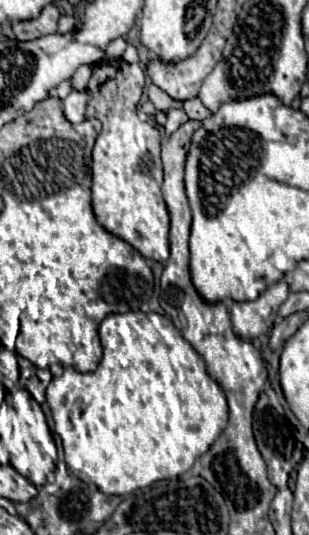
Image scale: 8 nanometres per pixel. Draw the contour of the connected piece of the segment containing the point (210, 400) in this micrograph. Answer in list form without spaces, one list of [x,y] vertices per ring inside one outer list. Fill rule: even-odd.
[[[136,310],[106,316],[100,324],[100,342],[103,354],[94,372],[82,374],[68,366],[64,368],[62,376],[52,378],[46,390],[46,400],[54,418],[54,430],[62,438],[68,468],[82,482],[96,484],[104,494],[118,496],[174,476],[199,476],[199,469],[195,466],[200,465],[200,458],[197,461],[196,458],[210,448],[228,422],[228,404],[224,392],[220,384],[208,374],[206,362],[182,338],[168,316],[154,312],[144,314]]]

